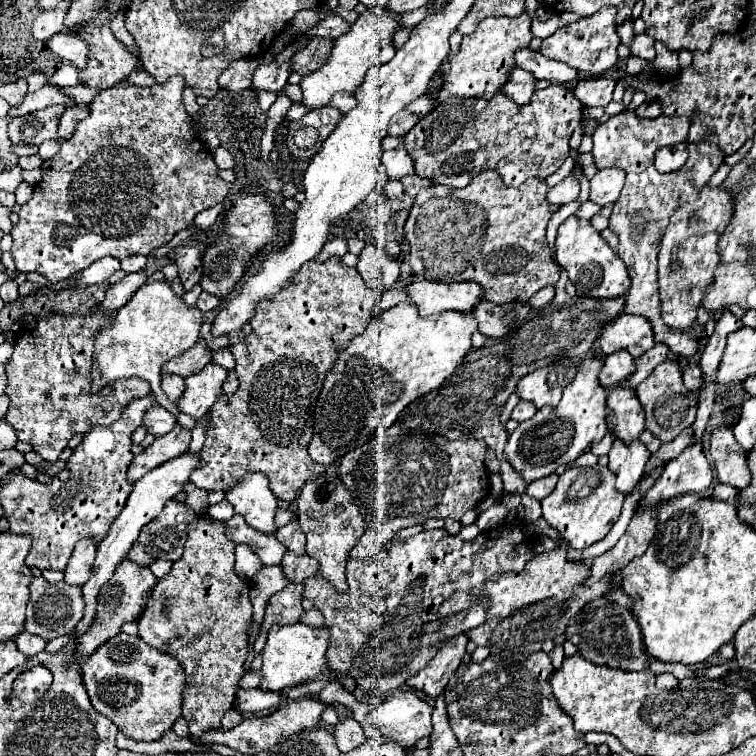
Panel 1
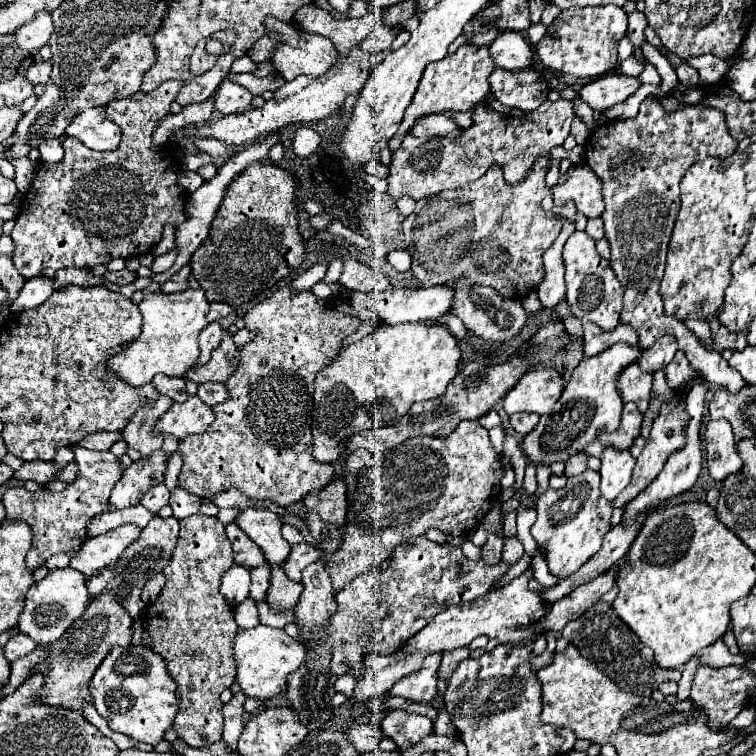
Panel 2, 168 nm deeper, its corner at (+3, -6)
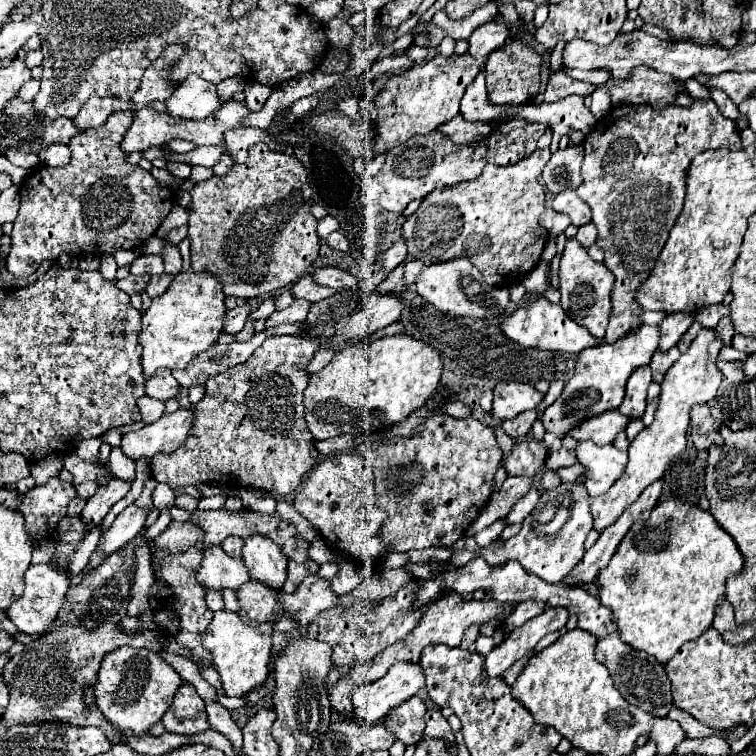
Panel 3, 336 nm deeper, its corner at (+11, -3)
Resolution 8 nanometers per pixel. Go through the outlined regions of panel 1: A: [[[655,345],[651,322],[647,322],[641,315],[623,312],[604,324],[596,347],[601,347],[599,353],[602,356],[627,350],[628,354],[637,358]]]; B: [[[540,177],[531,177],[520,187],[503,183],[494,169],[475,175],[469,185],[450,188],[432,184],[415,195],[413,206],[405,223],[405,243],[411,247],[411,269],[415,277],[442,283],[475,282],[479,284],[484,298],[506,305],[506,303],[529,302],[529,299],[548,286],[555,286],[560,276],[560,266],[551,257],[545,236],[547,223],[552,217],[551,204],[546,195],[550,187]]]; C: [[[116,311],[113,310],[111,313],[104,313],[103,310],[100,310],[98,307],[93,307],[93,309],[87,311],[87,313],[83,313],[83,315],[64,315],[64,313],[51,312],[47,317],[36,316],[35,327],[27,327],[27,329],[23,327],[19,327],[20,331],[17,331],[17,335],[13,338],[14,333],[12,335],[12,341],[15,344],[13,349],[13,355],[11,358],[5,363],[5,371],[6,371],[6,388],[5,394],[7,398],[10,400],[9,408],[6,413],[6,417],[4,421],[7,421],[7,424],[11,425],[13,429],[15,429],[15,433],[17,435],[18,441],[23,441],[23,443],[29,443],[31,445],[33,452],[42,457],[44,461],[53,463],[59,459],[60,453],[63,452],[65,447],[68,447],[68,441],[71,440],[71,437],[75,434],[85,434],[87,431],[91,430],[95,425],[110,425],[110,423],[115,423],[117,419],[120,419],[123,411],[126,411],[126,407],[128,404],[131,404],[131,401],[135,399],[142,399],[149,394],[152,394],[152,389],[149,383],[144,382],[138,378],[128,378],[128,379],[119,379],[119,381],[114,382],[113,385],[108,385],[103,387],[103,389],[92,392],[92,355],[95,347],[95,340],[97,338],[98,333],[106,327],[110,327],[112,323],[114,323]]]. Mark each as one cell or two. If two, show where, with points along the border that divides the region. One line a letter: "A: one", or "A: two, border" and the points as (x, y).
A: one
B: one
C: one

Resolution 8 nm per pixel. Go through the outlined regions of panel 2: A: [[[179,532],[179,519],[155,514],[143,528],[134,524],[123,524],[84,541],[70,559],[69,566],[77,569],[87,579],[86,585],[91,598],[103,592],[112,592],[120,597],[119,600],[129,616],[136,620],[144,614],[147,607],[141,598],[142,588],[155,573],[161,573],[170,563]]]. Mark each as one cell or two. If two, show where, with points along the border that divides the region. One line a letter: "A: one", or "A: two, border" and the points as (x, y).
A: two, border (142, 528), (138, 536), (114, 562), (103, 567), (87, 580)

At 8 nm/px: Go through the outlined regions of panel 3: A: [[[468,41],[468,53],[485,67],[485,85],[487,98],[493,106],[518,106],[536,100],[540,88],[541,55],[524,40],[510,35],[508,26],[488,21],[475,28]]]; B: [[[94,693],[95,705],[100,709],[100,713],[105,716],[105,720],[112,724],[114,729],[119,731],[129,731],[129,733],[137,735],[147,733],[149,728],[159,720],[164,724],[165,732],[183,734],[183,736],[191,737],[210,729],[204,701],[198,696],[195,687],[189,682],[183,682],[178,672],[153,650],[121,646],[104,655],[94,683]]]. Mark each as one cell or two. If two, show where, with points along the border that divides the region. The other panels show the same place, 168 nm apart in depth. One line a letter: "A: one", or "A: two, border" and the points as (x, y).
A: two, border (510, 35), (495, 49), (482, 62)
B: two, border (183, 683), (177, 688), (171, 704), (161, 715), (161, 719)

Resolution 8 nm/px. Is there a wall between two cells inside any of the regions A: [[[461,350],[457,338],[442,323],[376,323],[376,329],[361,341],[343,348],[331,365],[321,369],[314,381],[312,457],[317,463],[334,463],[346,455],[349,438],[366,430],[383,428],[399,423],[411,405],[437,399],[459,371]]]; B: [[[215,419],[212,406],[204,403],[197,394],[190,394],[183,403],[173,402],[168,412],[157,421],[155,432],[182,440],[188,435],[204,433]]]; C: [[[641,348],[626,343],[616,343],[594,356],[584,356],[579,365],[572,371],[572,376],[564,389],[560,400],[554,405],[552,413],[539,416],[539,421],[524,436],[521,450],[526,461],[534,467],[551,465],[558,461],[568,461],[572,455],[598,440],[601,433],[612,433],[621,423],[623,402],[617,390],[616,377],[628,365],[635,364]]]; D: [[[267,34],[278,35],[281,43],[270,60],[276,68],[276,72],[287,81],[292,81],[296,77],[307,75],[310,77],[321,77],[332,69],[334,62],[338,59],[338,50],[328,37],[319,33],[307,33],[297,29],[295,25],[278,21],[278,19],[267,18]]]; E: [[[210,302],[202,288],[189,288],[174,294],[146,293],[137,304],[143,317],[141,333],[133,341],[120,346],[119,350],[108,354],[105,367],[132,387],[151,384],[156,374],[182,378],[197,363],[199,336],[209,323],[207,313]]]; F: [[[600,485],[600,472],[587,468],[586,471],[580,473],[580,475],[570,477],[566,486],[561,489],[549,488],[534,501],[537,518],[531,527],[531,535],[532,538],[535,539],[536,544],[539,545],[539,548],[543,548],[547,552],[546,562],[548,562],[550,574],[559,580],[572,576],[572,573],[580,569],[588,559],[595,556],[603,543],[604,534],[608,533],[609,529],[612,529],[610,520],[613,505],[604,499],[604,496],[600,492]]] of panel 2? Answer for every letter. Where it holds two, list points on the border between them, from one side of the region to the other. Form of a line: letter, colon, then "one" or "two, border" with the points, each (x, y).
A: one
B: one
C: one
D: one
E: one
F: one

